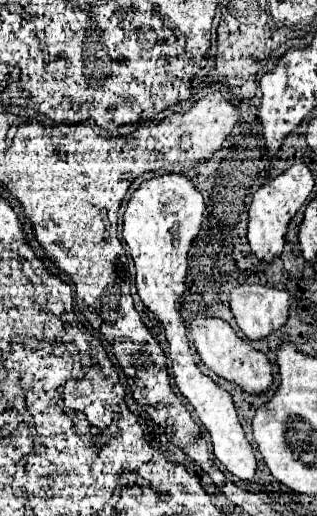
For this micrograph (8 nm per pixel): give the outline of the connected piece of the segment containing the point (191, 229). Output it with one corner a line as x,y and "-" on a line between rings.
164,174
146,180
130,198
124,214
124,242
130,248
136,268
136,288
142,304
160,320
168,340
168,356
172,362
172,376
180,394
194,406
198,418
212,436
214,454
224,468
240,480
252,480
256,474
256,458
244,430
238,422
232,396
220,388
210,376
204,376
196,366
186,338
186,324
182,316
186,294
186,258
188,250
200,232
204,214
204,198
192,182
180,174

